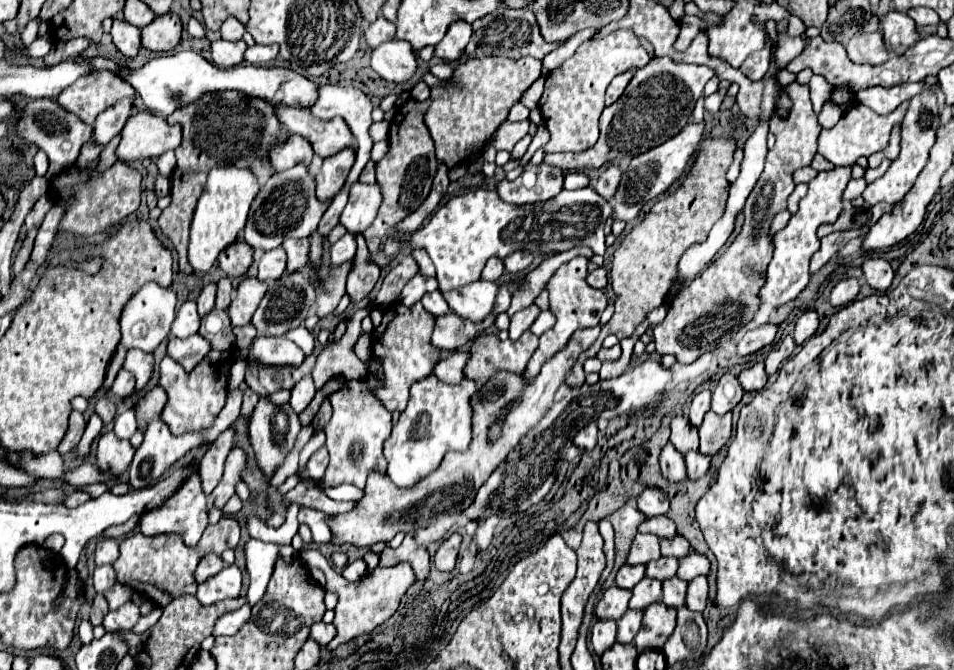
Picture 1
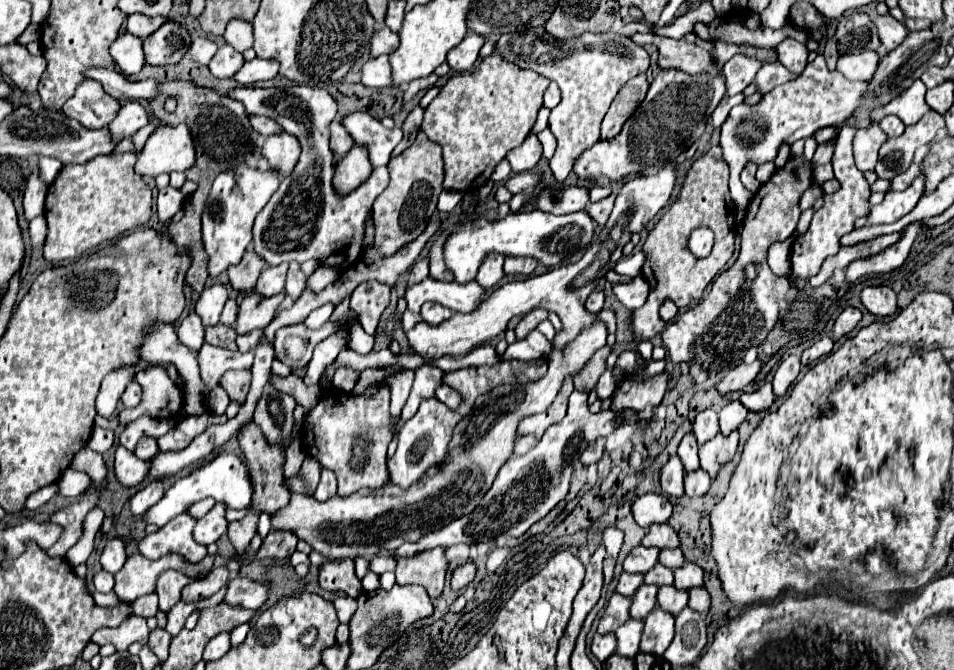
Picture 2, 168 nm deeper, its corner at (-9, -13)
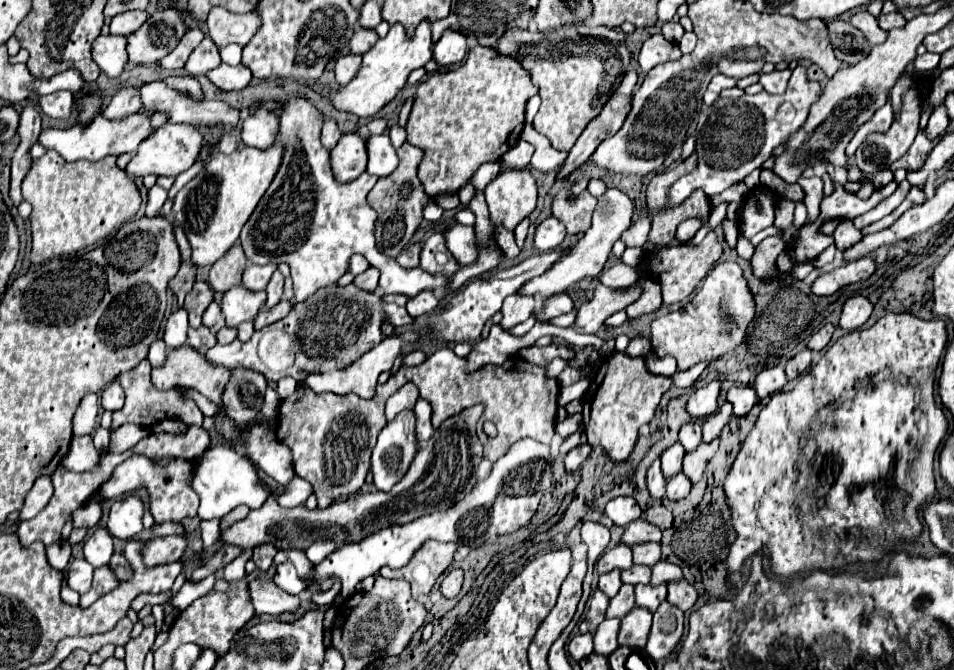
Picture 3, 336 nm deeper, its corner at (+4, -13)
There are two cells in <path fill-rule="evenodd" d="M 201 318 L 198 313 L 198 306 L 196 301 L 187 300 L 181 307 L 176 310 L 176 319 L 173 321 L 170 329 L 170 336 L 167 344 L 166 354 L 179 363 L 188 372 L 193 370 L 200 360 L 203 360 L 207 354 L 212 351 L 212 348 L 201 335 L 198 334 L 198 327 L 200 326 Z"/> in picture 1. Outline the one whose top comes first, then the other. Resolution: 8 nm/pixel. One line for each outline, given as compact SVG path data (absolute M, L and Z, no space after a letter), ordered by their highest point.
M187 300L176 310L176 319L170 329L170 336L188 339L198 334L201 318L196 301Z
M199 334L188 339L169 336L166 348L166 354L188 372L193 370L200 360L203 360L212 351L209 342L201 338Z

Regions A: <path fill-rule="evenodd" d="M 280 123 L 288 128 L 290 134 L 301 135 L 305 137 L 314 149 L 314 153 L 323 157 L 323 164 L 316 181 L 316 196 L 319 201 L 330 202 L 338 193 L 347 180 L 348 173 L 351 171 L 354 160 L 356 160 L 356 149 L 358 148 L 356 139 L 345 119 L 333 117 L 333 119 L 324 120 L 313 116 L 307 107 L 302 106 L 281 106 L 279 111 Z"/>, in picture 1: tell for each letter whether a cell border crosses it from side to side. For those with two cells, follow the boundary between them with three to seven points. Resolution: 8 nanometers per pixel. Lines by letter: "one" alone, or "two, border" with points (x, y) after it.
A: two, border (355, 149), (347, 146), (324, 158)

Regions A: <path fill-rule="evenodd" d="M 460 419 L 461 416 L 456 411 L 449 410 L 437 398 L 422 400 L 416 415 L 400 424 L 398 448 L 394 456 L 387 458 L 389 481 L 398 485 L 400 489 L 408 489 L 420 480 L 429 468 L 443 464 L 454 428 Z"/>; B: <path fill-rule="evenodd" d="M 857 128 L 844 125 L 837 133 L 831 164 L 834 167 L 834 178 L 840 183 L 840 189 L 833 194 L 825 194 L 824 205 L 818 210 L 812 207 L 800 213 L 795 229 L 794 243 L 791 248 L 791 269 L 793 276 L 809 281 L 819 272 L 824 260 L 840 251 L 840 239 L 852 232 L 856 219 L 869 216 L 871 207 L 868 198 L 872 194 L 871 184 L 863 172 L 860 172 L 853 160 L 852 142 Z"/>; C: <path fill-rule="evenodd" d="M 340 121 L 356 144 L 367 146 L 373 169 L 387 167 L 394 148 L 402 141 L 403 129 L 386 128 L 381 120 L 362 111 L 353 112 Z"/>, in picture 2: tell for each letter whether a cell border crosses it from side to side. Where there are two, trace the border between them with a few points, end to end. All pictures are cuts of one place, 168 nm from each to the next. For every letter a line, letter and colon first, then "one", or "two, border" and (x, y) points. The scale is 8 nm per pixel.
A: one
B: two, border (814, 210), (809, 226), (805, 231), (795, 236)
C: one

